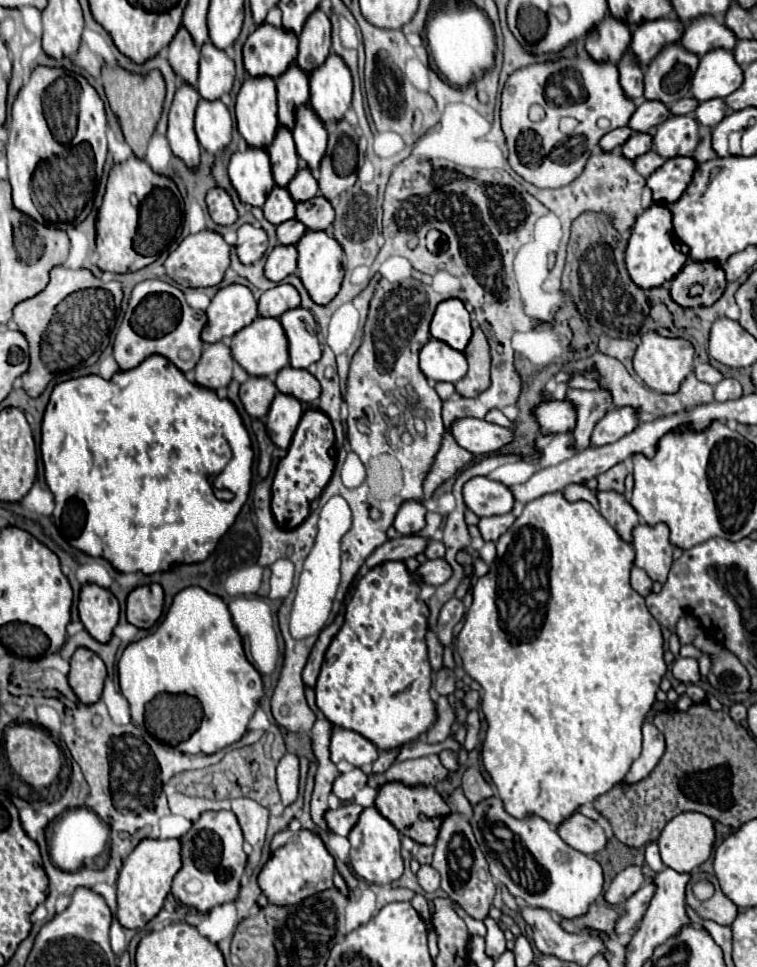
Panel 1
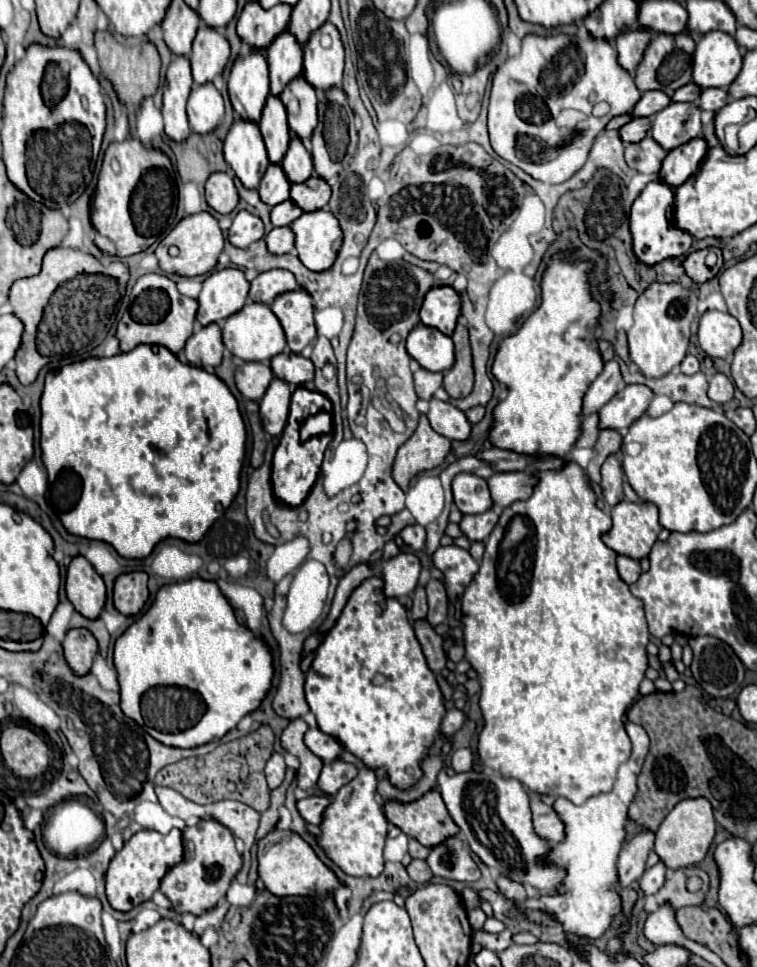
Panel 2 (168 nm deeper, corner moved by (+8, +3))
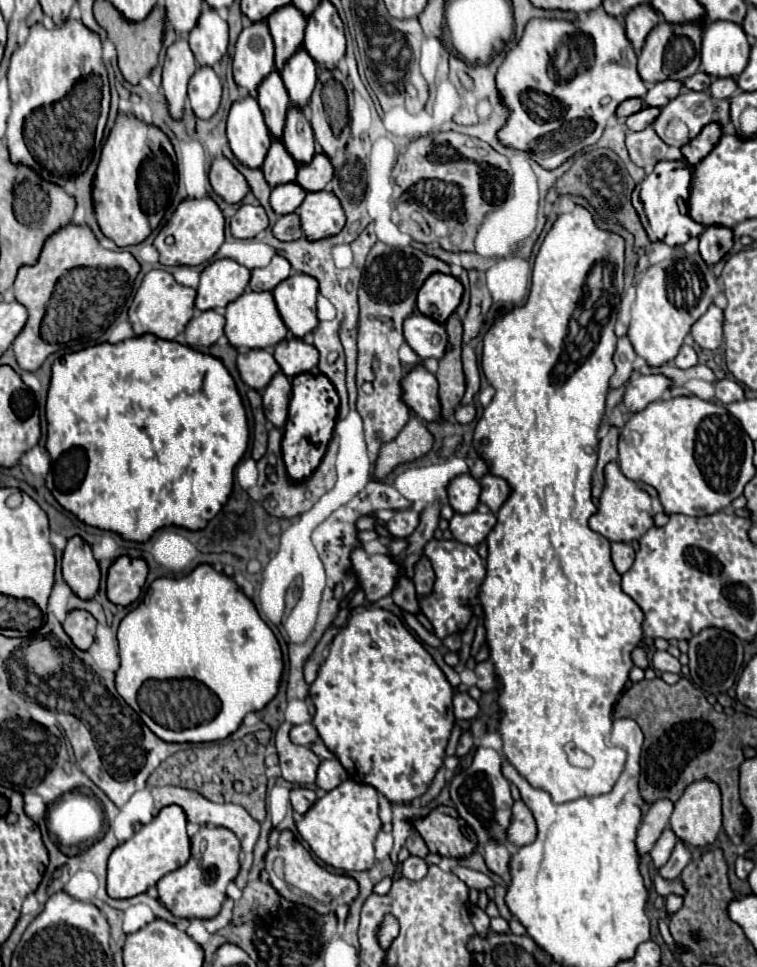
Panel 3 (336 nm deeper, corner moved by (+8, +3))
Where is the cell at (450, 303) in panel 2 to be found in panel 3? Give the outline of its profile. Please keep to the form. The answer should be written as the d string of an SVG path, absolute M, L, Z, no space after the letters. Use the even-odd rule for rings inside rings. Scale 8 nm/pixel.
M433 273L427 277L417 293L417 309L439 323L445 323L447 317L461 303L461 295L461 281L457 281L453 275Z

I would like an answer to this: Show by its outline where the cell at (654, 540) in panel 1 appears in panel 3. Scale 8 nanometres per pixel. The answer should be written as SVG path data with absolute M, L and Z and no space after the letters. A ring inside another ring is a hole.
M615 461L605 465L603 475L605 475L605 487L601 491L601 497L599 497L597 513L591 515L591 519L589 519L589 527L593 531L601 533L603 537L607 537L609 541L631 543L633 539L639 539L649 527L653 527L651 497L635 481L627 479Z

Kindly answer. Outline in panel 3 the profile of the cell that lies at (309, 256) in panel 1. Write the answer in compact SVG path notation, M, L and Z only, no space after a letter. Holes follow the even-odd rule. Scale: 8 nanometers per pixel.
M309 191L295 213L301 217L307 239L337 235L345 223L343 207L331 191Z

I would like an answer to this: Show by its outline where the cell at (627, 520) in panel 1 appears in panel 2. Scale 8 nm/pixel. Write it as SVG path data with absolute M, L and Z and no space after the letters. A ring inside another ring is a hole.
M615 455L607 457L607 461L605 461L603 467L601 467L601 475L603 475L601 489L603 489L605 503L607 503L609 507L615 507L617 503L623 501L623 487L621 487L623 471L621 471Z

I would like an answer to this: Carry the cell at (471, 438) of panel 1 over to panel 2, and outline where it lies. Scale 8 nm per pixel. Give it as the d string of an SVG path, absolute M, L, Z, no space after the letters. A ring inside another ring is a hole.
M431 399L431 409L427 413L429 421L431 421L431 427L451 439L451 441L467 441L471 437L471 423L467 419L467 415L463 411L459 411L457 407L445 403L445 401L439 401L439 399Z

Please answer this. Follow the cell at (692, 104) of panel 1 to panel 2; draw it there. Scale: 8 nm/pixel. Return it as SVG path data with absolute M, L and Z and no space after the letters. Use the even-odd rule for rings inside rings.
M689 83L689 85L679 87L679 91L673 93L671 101L675 101L675 103L695 103L699 99L699 93L701 93L701 89L695 87L695 83Z

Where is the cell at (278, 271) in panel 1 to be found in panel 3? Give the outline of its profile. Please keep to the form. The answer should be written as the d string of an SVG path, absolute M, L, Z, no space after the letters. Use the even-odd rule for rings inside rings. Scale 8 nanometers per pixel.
M297 213L281 215L281 217L277 219L277 223L273 225L273 235L275 235L277 239L281 239L281 241L293 241L293 239L303 237L299 215L297 215Z

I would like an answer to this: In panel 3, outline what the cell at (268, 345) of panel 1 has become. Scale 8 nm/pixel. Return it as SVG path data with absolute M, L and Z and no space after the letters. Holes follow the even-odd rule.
M245 291L235 301L227 305L225 313L225 335L233 347L249 347L249 349L269 349L287 337L287 327L277 311L275 299L271 291Z

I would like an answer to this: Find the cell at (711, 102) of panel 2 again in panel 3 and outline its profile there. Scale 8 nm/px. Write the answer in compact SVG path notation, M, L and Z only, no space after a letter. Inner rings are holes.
M717 77L717 79L713 79L711 89L709 89L713 99L729 99L735 91L737 91L737 83L731 77L725 77L725 79Z

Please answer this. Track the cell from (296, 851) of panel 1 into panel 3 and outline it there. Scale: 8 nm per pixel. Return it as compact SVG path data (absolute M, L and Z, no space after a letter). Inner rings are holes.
M283 833L281 835L281 847L279 851L273 849L273 855L281 857L285 861L283 867L283 877L277 877L271 871L271 885L285 897L291 899L293 903L301 903L311 907L313 911L317 911L319 915L331 913L335 911L339 905L349 905L357 893L359 893L359 885L353 877L347 875L337 875L337 873L329 873L327 869L323 869L321 865L317 865L313 861L313 857L309 855L309 851L291 835L291 833Z

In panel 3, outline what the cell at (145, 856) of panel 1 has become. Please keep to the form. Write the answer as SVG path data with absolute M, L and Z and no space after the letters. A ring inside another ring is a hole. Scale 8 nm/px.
M167 805L163 807L151 823L143 825L129 841L121 843L115 847L115 851L111 853L109 857L109 867L107 867L107 893L115 899L127 899L127 897L133 897L133 895L139 895L139 893L145 893L147 887L151 885L157 885L157 881L169 873L169 871L175 871L179 869L181 865L187 863L189 859L189 835L187 835L187 815L185 811L179 807L179 805Z

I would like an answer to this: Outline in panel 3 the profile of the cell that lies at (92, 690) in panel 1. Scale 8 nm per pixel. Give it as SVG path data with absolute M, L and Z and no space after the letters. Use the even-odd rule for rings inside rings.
M73 609L67 613L67 619L63 621L63 629L65 633L71 637L71 641L79 647L79 649L89 649L93 639L95 639L95 617L89 611L83 609Z

